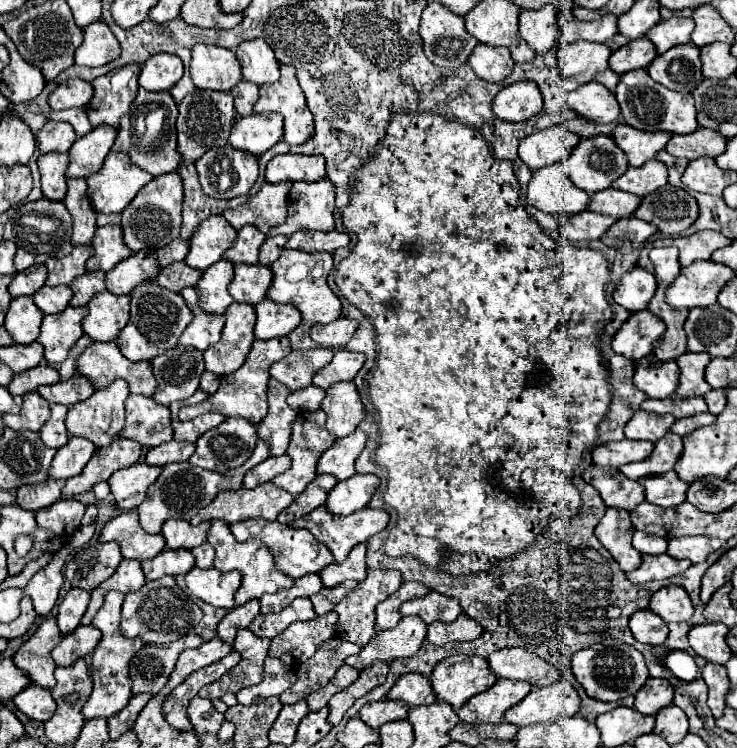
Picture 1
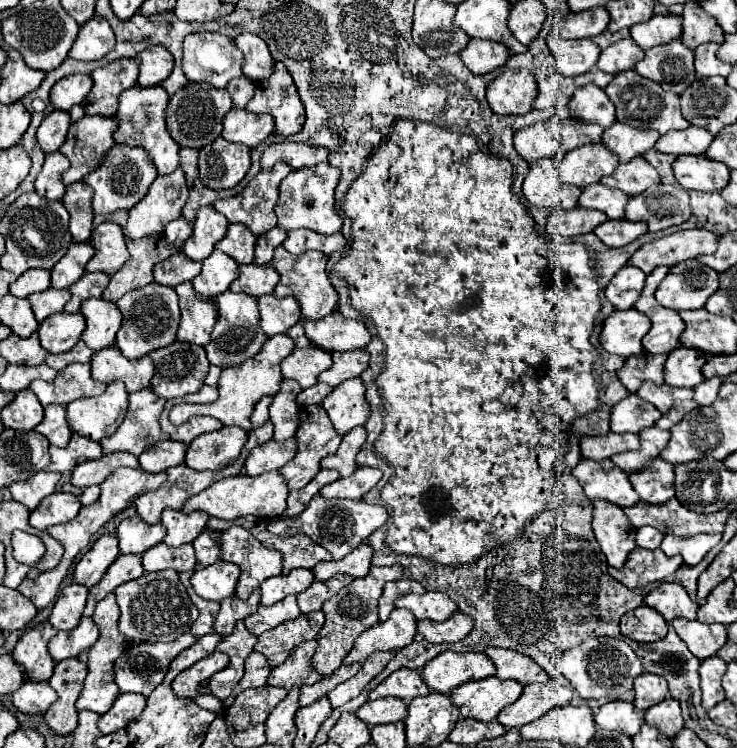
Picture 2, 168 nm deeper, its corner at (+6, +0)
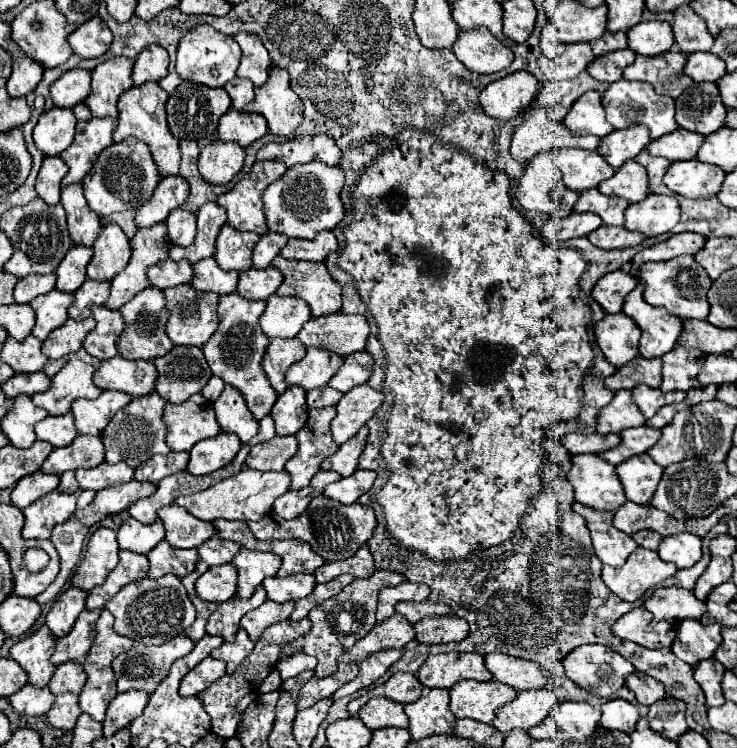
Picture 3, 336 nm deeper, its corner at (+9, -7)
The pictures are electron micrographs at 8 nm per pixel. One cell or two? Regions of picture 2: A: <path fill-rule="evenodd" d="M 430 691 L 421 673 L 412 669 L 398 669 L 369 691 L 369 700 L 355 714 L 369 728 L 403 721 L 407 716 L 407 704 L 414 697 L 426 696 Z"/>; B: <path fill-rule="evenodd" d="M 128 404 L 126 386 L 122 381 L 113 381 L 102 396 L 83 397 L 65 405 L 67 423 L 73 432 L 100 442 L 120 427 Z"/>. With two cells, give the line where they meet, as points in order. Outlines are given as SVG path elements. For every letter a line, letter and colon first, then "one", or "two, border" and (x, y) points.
A: two, border (369, 700), (381, 696), (395, 696), (407, 703)
B: one

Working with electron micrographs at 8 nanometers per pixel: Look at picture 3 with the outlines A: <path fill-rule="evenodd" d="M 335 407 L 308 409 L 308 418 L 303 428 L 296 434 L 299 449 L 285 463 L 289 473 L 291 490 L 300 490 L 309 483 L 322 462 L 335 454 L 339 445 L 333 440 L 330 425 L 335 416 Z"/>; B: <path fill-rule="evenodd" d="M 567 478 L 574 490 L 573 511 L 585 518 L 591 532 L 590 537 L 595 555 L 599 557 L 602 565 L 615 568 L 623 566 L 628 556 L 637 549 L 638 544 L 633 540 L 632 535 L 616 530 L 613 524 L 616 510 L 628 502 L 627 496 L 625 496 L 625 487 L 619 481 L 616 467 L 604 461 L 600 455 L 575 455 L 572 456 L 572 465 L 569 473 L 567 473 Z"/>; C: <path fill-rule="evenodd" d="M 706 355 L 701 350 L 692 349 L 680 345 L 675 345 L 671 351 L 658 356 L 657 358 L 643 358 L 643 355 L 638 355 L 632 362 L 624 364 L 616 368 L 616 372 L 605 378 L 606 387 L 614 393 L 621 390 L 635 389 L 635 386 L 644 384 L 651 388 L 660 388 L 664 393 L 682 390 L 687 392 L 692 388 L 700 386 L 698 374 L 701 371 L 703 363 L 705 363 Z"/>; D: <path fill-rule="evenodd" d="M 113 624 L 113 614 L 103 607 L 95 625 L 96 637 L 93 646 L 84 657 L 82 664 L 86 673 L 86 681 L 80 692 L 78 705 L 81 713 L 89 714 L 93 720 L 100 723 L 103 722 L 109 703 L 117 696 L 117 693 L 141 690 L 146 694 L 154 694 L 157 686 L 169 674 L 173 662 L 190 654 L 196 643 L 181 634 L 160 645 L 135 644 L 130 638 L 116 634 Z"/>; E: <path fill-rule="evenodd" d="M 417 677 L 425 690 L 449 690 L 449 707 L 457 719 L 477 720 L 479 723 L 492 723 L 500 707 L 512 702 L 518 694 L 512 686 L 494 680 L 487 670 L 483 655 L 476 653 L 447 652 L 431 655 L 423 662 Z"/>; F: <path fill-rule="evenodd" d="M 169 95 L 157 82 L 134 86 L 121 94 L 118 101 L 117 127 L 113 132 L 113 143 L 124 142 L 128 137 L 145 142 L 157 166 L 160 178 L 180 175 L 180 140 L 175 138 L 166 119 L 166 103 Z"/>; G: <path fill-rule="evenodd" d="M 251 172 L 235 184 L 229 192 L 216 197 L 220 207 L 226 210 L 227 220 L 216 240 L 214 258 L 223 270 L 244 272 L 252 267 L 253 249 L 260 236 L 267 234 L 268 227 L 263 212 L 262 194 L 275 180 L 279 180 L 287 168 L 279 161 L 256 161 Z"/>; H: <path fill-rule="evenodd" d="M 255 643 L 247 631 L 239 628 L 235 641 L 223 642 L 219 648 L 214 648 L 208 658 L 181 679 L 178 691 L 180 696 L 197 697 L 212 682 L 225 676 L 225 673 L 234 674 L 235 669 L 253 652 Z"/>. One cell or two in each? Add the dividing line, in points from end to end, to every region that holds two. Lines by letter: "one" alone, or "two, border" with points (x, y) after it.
A: one
B: two, border (575, 501), (579, 501), (594, 509), (613, 513)
C: two, border (661, 356), (661, 372), (660, 387)
D: two, border (135, 644), (123, 651), (111, 663), (118, 692)
E: two, border (492, 679), (487, 681), (478, 681), (470, 678), (460, 679), (448, 689)
F: one
G: two, border (226, 222), (236, 229), (253, 231), (259, 236)
H: two, border (209, 655), (223, 661), (226, 672)

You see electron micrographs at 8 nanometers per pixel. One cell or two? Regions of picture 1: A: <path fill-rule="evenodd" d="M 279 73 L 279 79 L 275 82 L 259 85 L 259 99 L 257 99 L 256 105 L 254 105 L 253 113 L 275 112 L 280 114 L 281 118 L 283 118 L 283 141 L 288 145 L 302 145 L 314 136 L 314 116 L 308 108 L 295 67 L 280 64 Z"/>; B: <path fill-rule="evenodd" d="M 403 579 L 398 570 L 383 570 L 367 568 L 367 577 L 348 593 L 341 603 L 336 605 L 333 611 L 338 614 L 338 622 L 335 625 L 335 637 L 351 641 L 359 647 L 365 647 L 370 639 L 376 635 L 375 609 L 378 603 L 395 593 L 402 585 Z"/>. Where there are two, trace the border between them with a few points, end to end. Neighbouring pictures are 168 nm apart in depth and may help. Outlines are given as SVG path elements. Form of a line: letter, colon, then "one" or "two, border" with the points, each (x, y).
A: one
B: one

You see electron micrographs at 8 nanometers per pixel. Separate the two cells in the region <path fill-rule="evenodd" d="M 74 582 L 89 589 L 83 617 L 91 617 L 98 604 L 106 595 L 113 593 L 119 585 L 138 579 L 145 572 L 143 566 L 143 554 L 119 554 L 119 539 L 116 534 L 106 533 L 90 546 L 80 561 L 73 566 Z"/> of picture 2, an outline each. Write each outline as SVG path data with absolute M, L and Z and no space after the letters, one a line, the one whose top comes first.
M106 533L90 546L80 561L73 566L74 582L88 589L95 587L119 556L119 539L116 534Z
M119 554L110 565L100 583L89 589L83 617L91 617L98 604L106 595L113 593L119 585L138 579L145 572L143 554Z

